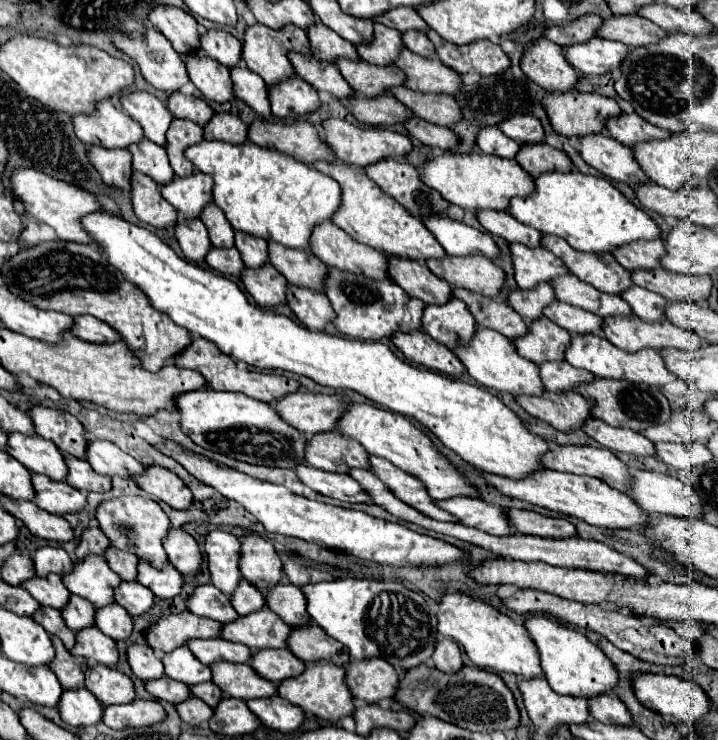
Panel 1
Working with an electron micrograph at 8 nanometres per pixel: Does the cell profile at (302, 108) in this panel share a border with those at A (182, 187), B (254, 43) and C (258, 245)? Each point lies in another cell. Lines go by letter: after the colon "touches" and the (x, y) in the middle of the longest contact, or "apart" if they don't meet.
A: apart
B: touches (282, 81)
C: apart

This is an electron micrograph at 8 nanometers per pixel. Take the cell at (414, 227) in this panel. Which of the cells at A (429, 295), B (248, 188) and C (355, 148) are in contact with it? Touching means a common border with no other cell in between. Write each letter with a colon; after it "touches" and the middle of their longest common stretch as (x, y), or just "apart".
A: touches (407, 259)
B: touches (337, 183)
C: touches (348, 163)

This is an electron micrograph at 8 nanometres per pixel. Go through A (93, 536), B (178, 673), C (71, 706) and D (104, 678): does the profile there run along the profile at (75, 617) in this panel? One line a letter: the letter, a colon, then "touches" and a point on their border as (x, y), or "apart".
A: apart
B: apart
C: apart
D: apart

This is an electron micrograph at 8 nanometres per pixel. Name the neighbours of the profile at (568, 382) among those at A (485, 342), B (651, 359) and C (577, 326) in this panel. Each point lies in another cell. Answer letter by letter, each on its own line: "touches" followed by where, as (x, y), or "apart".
A: touches (541, 378)
B: touches (579, 368)
C: apart

